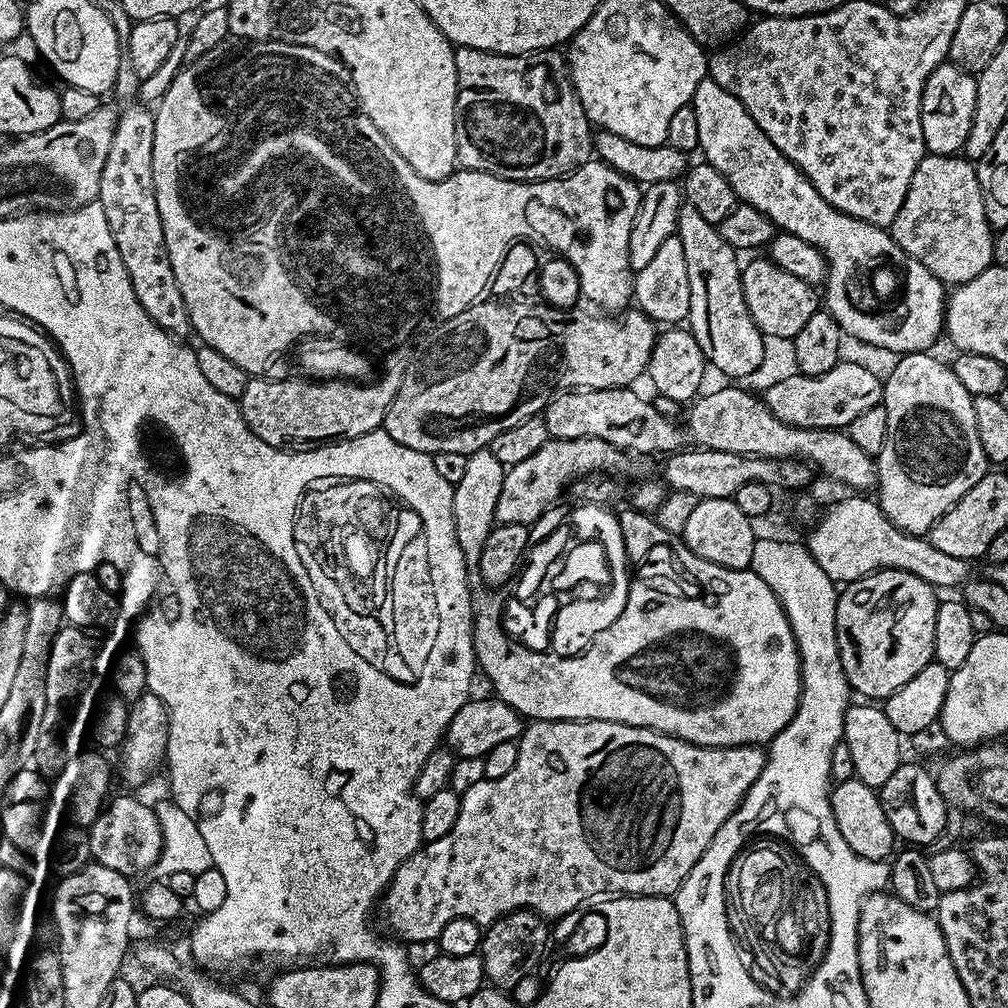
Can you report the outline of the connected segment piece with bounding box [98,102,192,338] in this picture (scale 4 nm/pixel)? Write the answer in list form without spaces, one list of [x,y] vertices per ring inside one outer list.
[[[135,103],[119,109],[110,154],[106,154],[106,166],[102,166],[98,202],[102,210],[106,210],[106,222],[110,226],[114,246],[118,246],[120,265],[126,274],[130,274],[130,286],[134,286],[134,294],[142,310],[146,310],[146,314],[150,314],[152,321],[162,330],[174,337],[184,338],[192,332],[192,323],[186,310],[186,298],[182,298],[178,278],[174,278],[174,266],[170,266],[162,214],[158,214],[154,190],[152,163],[156,117],[151,107]]]

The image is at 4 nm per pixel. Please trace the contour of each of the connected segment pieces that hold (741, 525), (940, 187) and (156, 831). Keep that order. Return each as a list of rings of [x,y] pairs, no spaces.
[[[697,499],[694,511],[686,521],[682,543],[692,551],[691,555],[697,560],[705,560],[730,570],[751,569],[754,546],[758,539],[758,533],[752,529],[752,524],[754,524],[753,517],[742,514],[735,499]]]
[[[925,155],[914,170],[914,178],[910,178],[906,198],[890,226],[890,235],[897,249],[903,255],[905,252],[908,260],[917,260],[926,266],[926,269],[936,275],[945,286],[965,284],[970,282],[970,278],[978,278],[982,270],[991,268],[994,263],[994,229],[990,227],[986,218],[984,195],[976,177],[975,163],[959,155]]]
[[[115,796],[105,803],[96,821],[86,829],[92,860],[129,878],[136,878],[139,872],[151,873],[160,860],[164,845],[155,807],[151,803],[143,804],[132,796]]]

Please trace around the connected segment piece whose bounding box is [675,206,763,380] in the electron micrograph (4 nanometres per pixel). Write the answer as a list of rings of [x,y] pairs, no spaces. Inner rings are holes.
[[[689,206],[681,207],[675,236],[682,238],[682,250],[686,253],[686,274],[690,278],[688,328],[701,347],[705,361],[732,380],[752,372],[762,361],[763,335],[750,318],[746,294],[742,294],[742,260],[736,257],[739,256],[737,249],[732,248],[730,242],[726,242],[726,238],[722,238],[717,225],[702,218],[698,210]]]

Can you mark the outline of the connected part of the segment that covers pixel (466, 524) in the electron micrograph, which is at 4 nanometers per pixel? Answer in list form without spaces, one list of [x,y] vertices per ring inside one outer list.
[[[488,448],[473,452],[467,457],[466,472],[462,480],[452,489],[454,498],[454,530],[458,538],[458,546],[462,546],[462,554],[466,558],[466,566],[472,570],[468,573],[468,583],[476,586],[481,583],[479,571],[482,558],[482,546],[486,546],[486,538],[492,533],[496,524],[496,507],[498,494],[502,494],[502,482],[506,471],[504,465],[494,458]]]

